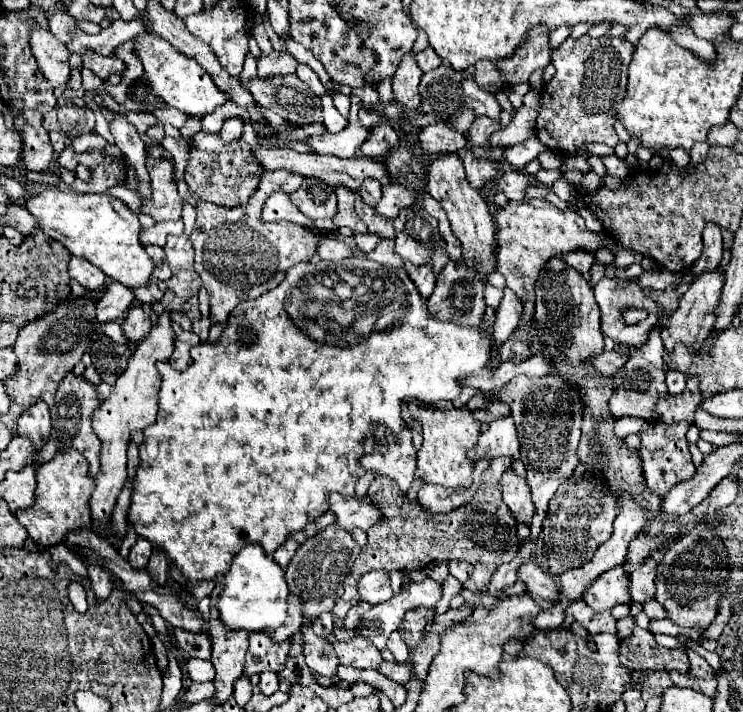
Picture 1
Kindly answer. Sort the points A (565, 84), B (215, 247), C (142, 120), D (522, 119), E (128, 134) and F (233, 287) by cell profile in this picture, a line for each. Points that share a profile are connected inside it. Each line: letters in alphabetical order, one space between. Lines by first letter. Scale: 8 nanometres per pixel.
A
B F
C
D
E

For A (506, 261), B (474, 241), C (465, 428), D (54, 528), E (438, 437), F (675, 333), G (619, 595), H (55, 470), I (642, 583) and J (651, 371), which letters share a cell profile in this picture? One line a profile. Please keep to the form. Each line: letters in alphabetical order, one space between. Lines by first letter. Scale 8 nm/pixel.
A
B
C E
D H
F
G
I
J

